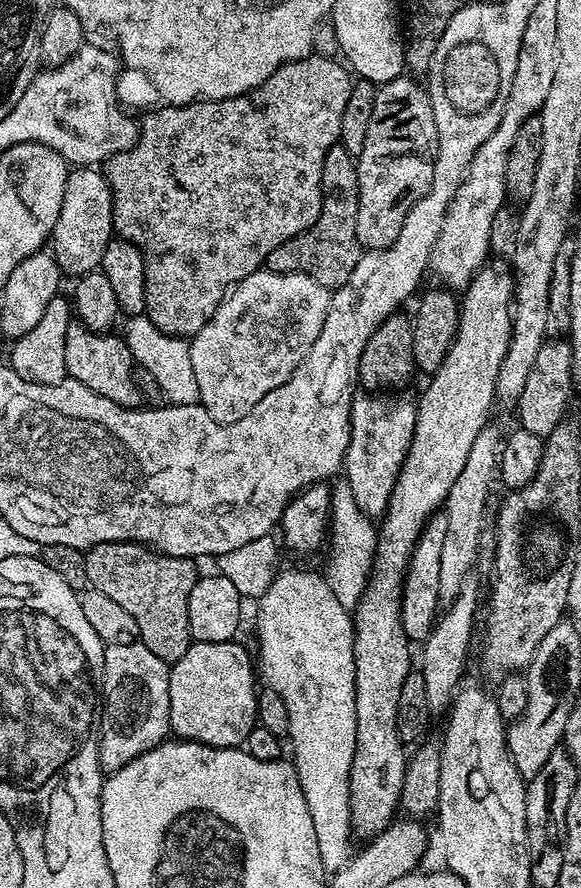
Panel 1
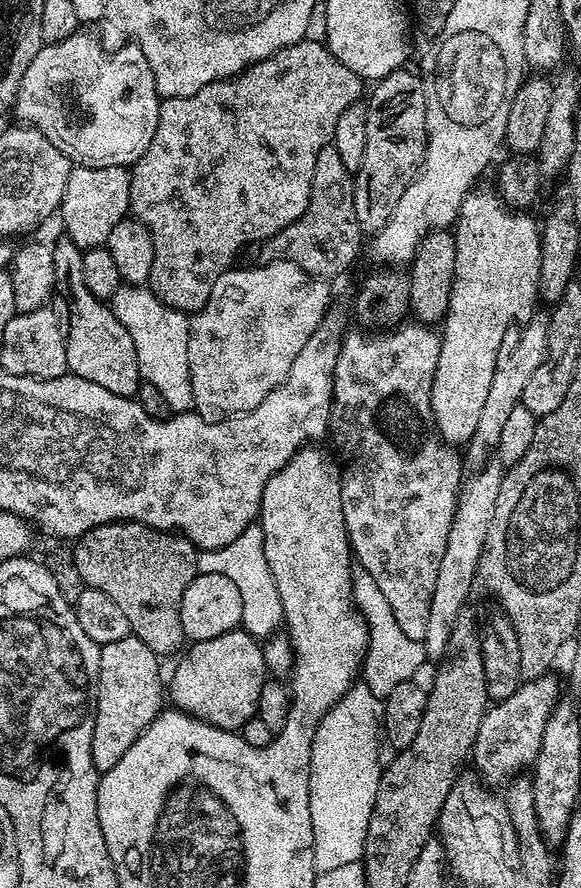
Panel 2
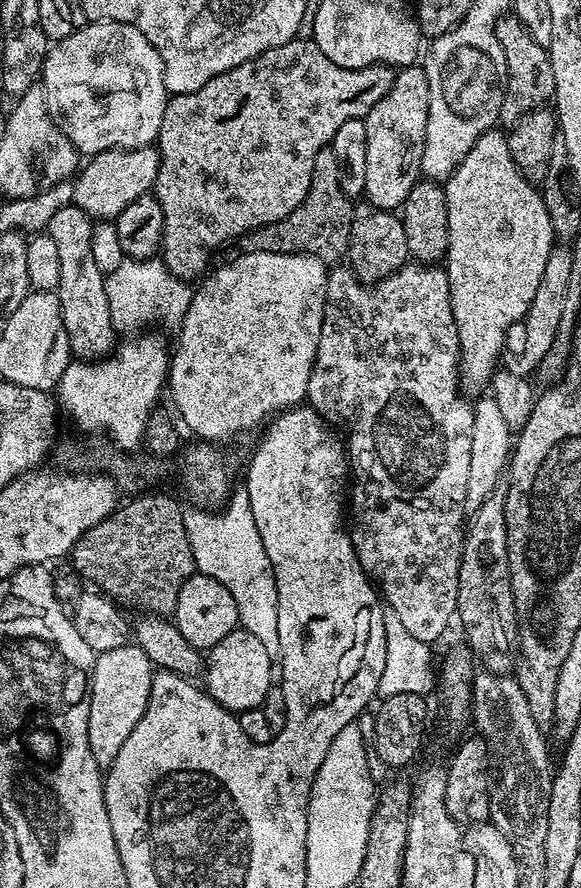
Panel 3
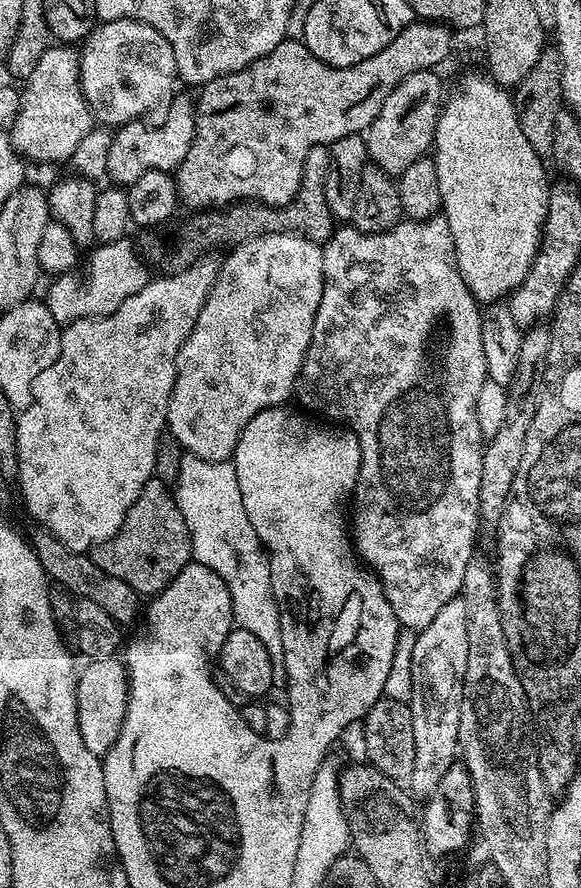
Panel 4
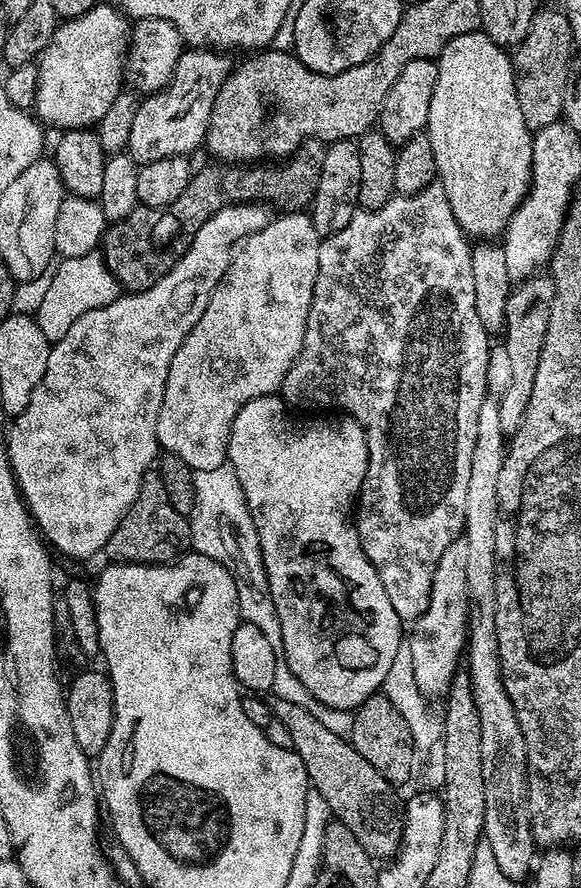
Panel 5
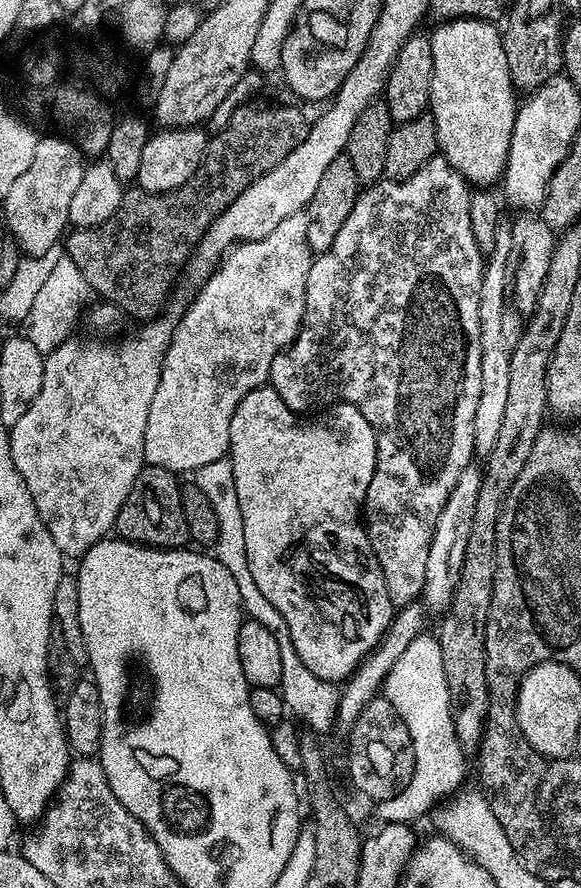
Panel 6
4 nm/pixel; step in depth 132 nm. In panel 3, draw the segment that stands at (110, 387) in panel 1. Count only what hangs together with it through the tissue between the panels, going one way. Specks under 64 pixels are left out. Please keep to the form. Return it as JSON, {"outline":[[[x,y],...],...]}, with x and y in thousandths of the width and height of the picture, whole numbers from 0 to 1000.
{"outline":[[[127,229],[107,232],[93,245],[86,245],[79,264],[93,268],[100,282],[103,322],[100,332],[107,345],[107,363],[120,385],[120,394],[131,405],[176,405],[193,400],[203,391],[203,375],[191,361],[188,337],[179,321],[182,307],[169,304],[162,286],[155,286],[158,244],[148,242]]]}

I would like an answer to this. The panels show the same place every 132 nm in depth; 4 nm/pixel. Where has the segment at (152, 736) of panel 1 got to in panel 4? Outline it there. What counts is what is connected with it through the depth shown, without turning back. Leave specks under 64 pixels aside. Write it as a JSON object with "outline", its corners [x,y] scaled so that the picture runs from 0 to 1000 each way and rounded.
{"outline":[[[205,742],[151,743],[131,764],[134,822],[155,849],[177,852],[203,836],[220,794],[220,753]]]}

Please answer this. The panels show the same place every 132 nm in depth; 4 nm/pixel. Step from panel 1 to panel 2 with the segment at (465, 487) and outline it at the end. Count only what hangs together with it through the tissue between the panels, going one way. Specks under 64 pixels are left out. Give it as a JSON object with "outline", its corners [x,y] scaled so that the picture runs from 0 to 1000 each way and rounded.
{"outline":[[[917,350],[916,357],[909,364],[893,370],[895,384],[876,391],[859,403],[850,417],[850,426],[843,430],[843,439],[836,447],[830,461],[830,467],[823,474],[823,480],[816,484],[816,489],[804,498],[802,518],[816,525],[826,525],[835,521],[842,511],[852,506],[857,492],[862,491],[869,480],[869,474],[878,467],[878,462],[897,456],[898,439],[905,439],[905,430],[912,430],[912,421],[919,421],[919,417],[926,417],[926,408],[933,408],[933,403],[940,399],[940,381],[943,380],[943,357],[941,350]]]}

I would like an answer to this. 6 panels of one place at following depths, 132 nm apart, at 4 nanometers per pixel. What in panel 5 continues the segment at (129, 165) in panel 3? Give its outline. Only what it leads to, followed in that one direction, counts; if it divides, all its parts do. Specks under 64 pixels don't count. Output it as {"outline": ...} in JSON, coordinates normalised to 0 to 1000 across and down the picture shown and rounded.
{"outline":[[[324,54],[310,60],[310,69],[291,95],[243,111],[217,168],[236,185],[272,182],[294,176],[324,176],[351,162],[375,101],[403,75],[401,69],[392,69],[386,63],[391,62],[379,56]]]}

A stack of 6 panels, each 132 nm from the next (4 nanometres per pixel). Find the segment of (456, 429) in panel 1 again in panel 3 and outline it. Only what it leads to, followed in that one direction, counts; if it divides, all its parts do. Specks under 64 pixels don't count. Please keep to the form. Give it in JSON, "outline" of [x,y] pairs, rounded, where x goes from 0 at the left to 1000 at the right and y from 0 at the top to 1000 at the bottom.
{"outline":[[[849,146],[830,151],[816,160],[809,173],[795,178],[795,182],[778,193],[764,207],[768,218],[768,236],[771,238],[771,287],[768,289],[768,305],[775,322],[775,345],[781,349],[781,363],[788,367],[788,385],[792,386],[792,413],[788,416],[788,436],[800,447],[819,448],[845,434],[847,423],[861,409],[861,395],[867,392],[867,382],[881,368],[900,361],[904,354],[912,349],[912,340],[919,340],[919,330],[926,327],[926,318],[933,318],[933,304],[940,304],[940,291],[947,288],[954,278],[954,267],[947,255],[947,241],[940,241],[940,227],[931,213],[912,206],[895,195],[885,178],[878,178],[874,154],[861,146]]]}

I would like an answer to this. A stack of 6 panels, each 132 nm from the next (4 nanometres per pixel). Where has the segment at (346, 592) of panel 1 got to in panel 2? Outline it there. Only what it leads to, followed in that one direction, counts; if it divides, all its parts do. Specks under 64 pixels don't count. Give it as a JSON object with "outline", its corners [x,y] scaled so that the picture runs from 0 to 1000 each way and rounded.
{"outline":[[[614,639],[606,645],[606,679],[633,703],[633,731],[627,738],[623,769],[637,773],[649,786],[659,786],[678,777],[678,773],[711,765],[718,760],[714,757],[733,748],[730,726],[685,706],[678,687],[671,687],[671,678],[664,678],[651,655],[644,655],[644,651],[623,639]]]}

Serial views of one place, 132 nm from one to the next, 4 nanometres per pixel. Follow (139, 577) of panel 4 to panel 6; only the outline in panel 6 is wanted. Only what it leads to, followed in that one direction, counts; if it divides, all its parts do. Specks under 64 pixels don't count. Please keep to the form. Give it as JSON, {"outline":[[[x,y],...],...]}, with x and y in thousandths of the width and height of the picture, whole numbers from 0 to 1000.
{"outline":[[[256,523],[243,527],[238,538],[231,538],[231,547],[224,547],[224,556],[210,574],[203,574],[198,602],[258,617],[317,617],[325,611],[324,593],[313,579],[313,545],[303,541],[308,541],[305,533],[279,525]]]}

